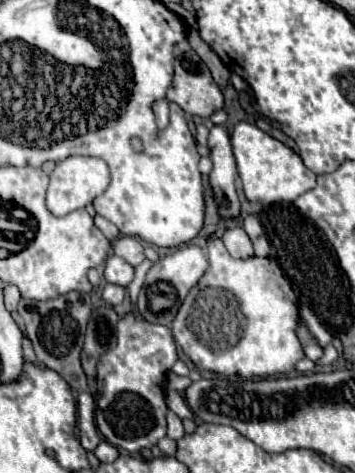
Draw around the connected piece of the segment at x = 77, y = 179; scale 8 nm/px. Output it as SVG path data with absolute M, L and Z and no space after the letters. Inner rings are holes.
M68 157L64 161L60 161L56 165L56 169L50 173L50 185L48 185L48 193L46 193L46 207L52 215L56 217L64 217L76 209L86 207L88 203L92 203L98 195L104 193L104 189L108 187L110 181L110 171L108 165L96 157Z

